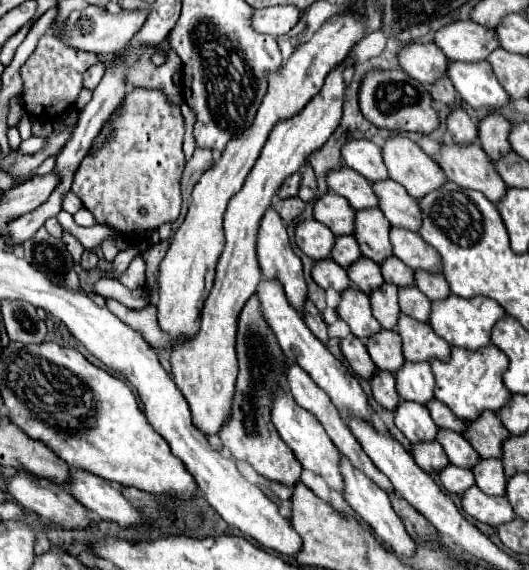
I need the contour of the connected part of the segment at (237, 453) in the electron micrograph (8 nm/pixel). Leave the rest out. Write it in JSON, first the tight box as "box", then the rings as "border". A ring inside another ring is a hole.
{"box":[220,294,302,484],"border":[[[258,294],[250,296],[250,300],[244,304],[238,316],[236,354],[240,362],[236,394],[230,410],[230,420],[226,420],[226,424],[220,430],[220,440],[232,452],[232,458],[246,460],[264,478],[282,484],[296,484],[300,480],[302,464],[298,462],[298,458],[294,458],[294,452],[286,446],[286,442],[282,442],[270,418],[274,394],[282,388],[288,388],[286,382],[288,360],[262,314]]]}

